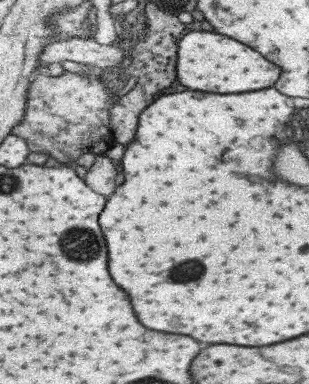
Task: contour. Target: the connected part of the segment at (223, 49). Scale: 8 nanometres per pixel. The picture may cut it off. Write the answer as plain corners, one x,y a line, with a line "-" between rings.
203,30
189,31
180,37
179,43
176,43
177,81
187,89
219,95
243,93
271,87
279,77
279,69
273,63
229,37

